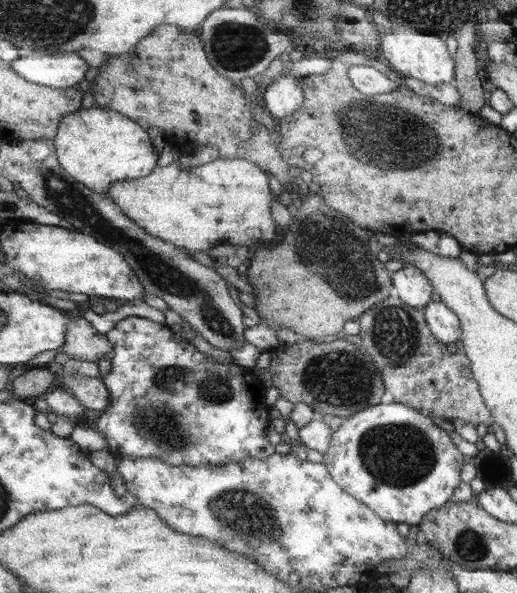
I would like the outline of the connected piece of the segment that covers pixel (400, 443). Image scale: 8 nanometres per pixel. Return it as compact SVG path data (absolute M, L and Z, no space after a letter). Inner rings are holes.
M392 402L371 406L361 413L345 417L344 423L334 431L331 448L324 454L324 463L333 478L357 500L372 507L387 522L420 525L431 512L453 500L459 488L465 456L453 444L447 430L439 428L429 415L403 403Z

